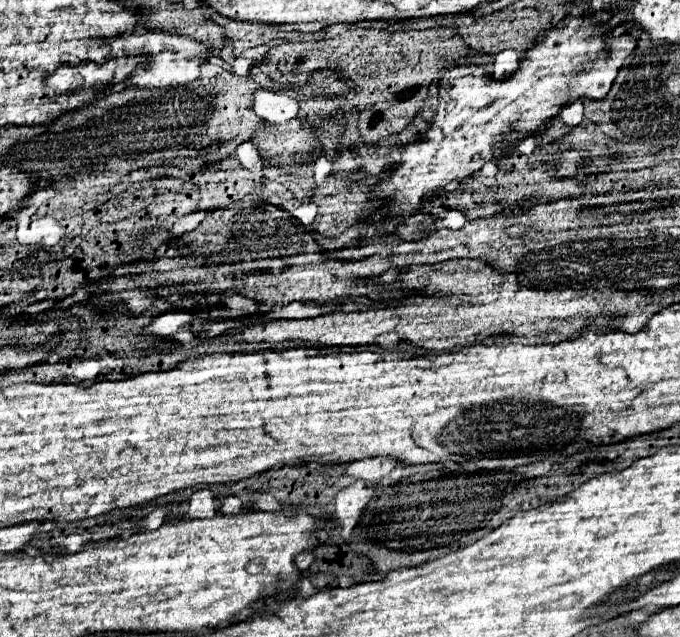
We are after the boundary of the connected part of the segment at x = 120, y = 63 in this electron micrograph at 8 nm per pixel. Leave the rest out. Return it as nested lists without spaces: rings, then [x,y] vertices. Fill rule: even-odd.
[[[119,56],[117,58],[117,74],[115,74],[115,80],[113,80],[113,84],[117,84],[117,82],[123,82],[131,72],[133,72],[133,68],[137,66],[137,58],[135,56]]]

